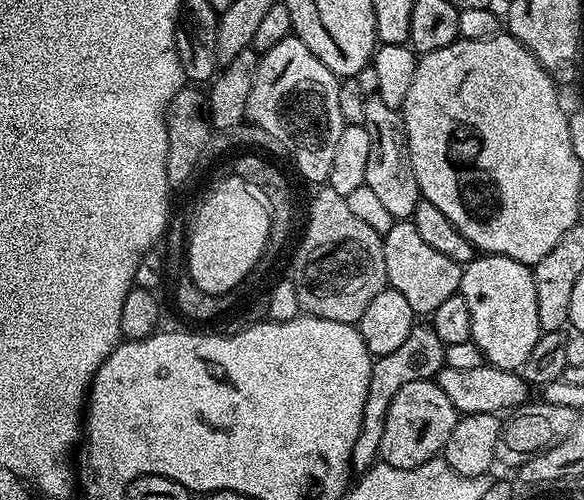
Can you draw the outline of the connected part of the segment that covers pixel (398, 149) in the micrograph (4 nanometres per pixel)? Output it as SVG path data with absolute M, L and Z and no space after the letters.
M377 95L367 97L365 103L365 119L362 125L369 131L369 164L365 167L365 185L373 190L377 199L396 219L410 219L415 214L417 203L421 199L417 175L411 166L411 152L407 146L407 128L403 122L403 115L400 110L381 103Z

